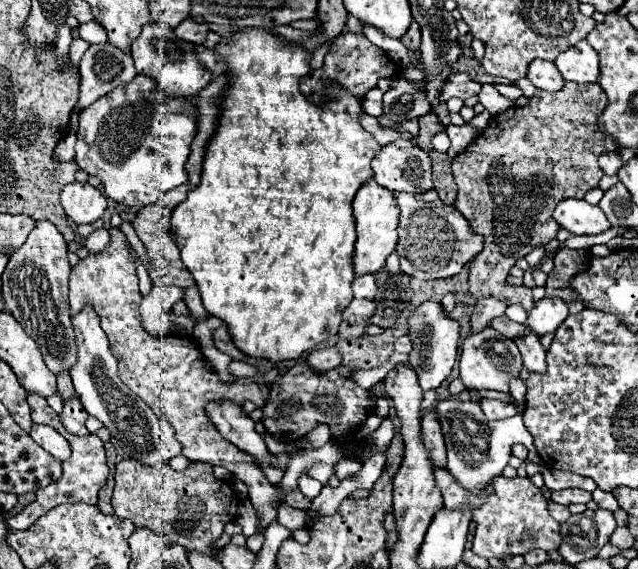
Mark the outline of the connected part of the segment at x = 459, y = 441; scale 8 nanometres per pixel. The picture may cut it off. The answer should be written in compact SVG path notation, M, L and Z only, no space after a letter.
M456 397L438 401L436 413L438 413L438 421L442 425L444 443L448 449L448 471L456 479L456 483L462 489L466 489L468 493L480 495L492 483L494 477L502 475L502 471L510 459L510 447L514 443L525 445L529 450L531 462L541 462L533 444L533 437L526 431L520 415L514 415L514 417L502 419L502 421L490 421L484 417L484 413L480 409L480 401L476 401L476 399L462 401Z

